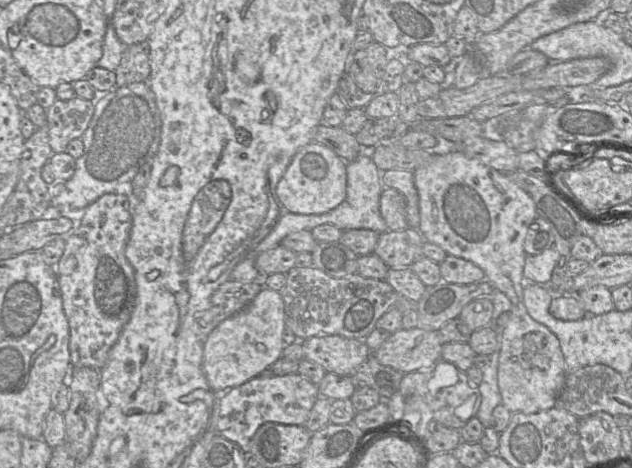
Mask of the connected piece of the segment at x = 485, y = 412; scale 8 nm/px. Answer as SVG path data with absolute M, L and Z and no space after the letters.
M499 348L490 354L490 361L483 368L483 378L478 386L482 400L476 417L484 427L491 426L492 412L502 402L498 385L498 362Z

